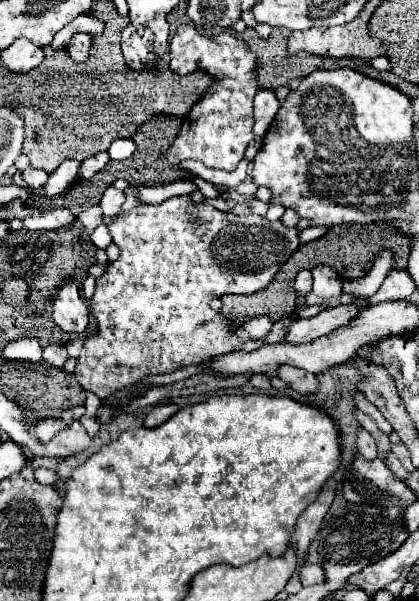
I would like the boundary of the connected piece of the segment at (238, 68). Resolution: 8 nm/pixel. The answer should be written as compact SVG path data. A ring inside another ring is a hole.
M193 26L177 28L169 44L169 54L171 70L175 70L177 74L207 70L209 74L217 76L219 82L183 118L181 132L161 160L171 166L175 164L173 160L199 160L209 168L221 168L227 172L235 170L245 154L245 148L253 140L253 96L259 90L253 76L255 54L247 48L243 40L227 32L209 38L201 36Z

